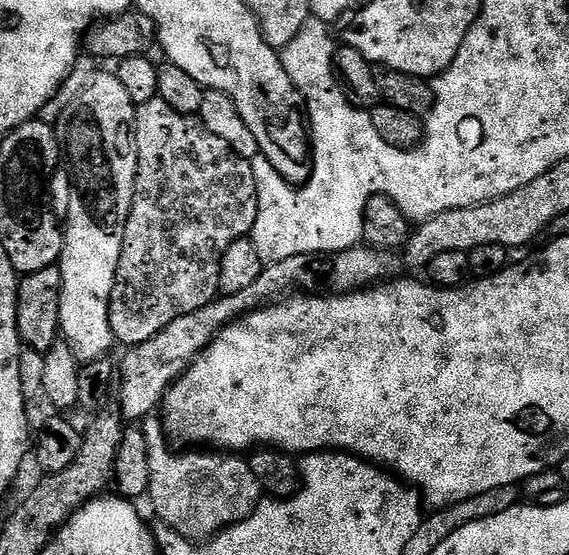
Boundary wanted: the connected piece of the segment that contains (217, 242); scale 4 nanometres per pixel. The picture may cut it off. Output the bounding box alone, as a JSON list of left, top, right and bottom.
[107,98,257,349]

